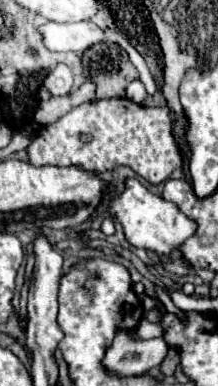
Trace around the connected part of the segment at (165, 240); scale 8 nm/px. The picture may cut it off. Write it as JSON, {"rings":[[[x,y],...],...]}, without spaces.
{"rings":[[[125,179],[125,185],[119,193],[111,195],[111,201],[107,197],[107,211],[111,217],[115,217],[125,231],[125,239],[141,249],[155,251],[157,255],[167,255],[169,251],[177,249],[191,233],[195,233],[195,223],[187,219],[175,203],[163,201],[161,197],[153,195],[149,189],[145,189],[135,179]]]}

